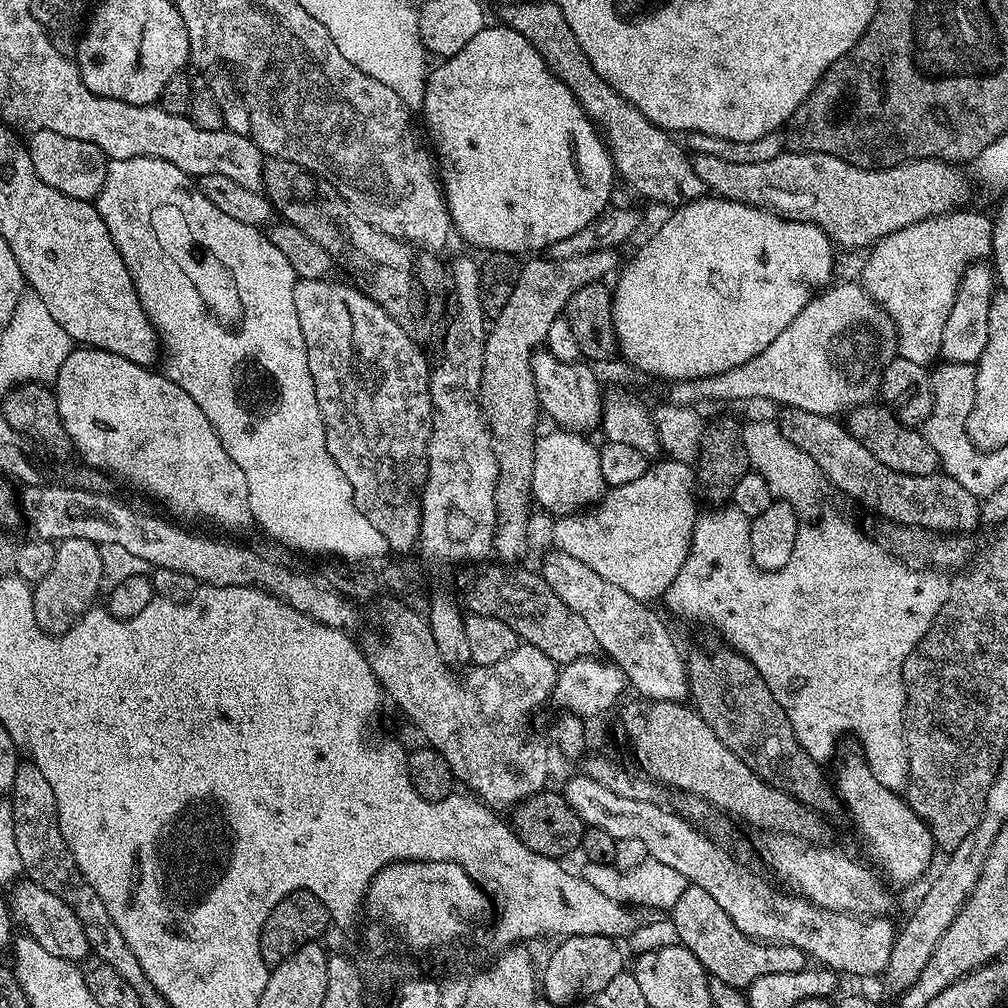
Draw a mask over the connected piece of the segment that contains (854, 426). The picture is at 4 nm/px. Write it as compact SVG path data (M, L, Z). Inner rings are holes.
M873 402L847 413L846 427L855 440L862 442L862 446L882 462L882 466L890 466L890 470L898 470L898 474L934 476L941 471L938 454L934 454L934 446L926 442L923 431L907 428L883 403Z

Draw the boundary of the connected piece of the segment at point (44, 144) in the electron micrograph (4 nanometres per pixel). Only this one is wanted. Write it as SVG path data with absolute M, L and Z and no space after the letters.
M38 130L27 137L26 147L30 167L42 182L46 182L46 186L70 198L95 201L102 190L102 182L106 182L110 161L102 149L94 146L94 142L78 142L78 138L66 138L54 134L54 130Z

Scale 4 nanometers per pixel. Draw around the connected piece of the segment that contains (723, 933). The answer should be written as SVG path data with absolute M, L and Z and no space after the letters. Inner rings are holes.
M689 886L670 909L670 922L676 928L676 940L692 951L702 962L704 971L713 980L721 980L730 986L744 990L762 974L790 974L806 967L806 957L802 950L789 944L770 944L757 942L747 936L706 894L706 890Z

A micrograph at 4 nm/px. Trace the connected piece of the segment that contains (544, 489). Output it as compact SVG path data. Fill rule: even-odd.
M555 430L556 432L548 432L539 437L536 441L536 449L534 450L534 478L532 479L532 499L537 505L541 504L548 512L553 512L553 517L571 516L581 510L587 509L589 506L595 505L597 501L605 495L606 485L602 478L602 462L600 461L600 448L592 445L587 435L578 432L569 432L567 430Z

